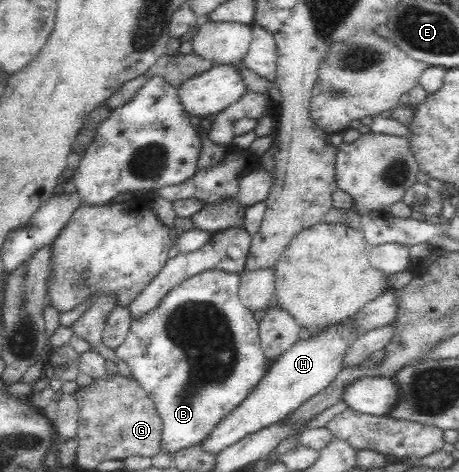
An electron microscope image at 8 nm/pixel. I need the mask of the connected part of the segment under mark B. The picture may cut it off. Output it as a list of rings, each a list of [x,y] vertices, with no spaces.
[[[217,267],[197,272],[167,293],[155,311],[149,311],[141,319],[133,321],[125,341],[113,350],[155,402],[162,419],[161,449],[167,449],[171,455],[178,449],[205,442],[215,427],[247,399],[247,395],[267,373],[259,321],[253,312],[243,306],[239,283],[239,272]]]

